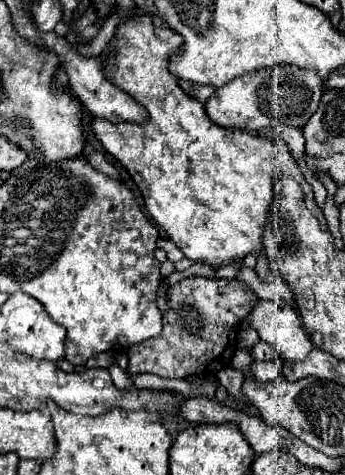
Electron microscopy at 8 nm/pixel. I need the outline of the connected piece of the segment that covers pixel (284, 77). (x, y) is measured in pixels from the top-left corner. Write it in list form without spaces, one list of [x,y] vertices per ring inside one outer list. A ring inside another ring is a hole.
[[[276,65],[244,73],[228,81],[224,87],[214,91],[214,95],[204,103],[204,109],[214,123],[230,129],[238,127],[238,129],[262,131],[278,123],[290,127],[304,127],[306,121],[318,109],[322,93],[324,85],[316,71],[292,65]]]

